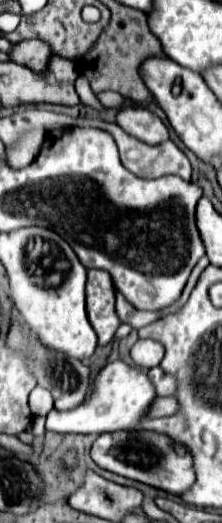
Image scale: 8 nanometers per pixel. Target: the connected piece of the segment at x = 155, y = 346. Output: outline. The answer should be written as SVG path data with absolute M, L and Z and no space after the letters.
M138 340L132 350L130 356L134 360L134 364L142 366L142 368L154 368L160 364L160 360L164 358L164 346L156 340Z

